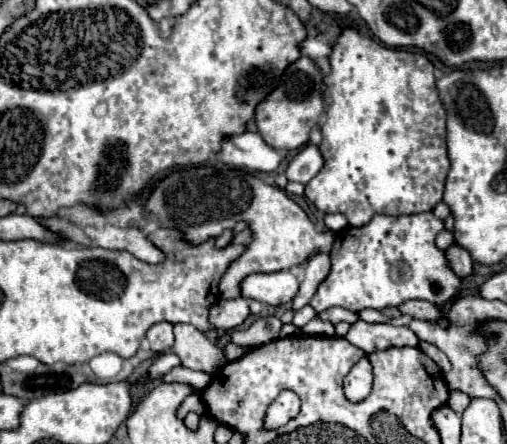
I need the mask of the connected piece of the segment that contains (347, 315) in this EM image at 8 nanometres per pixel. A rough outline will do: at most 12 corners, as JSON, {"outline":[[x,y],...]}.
{"outline":[[328,308],[318,314],[320,320],[338,324],[340,320],[356,322],[358,314],[344,308]]}

